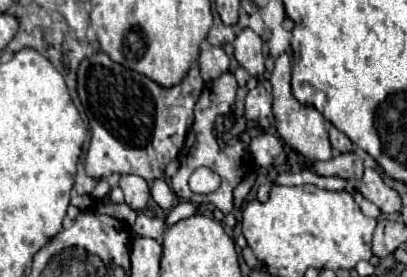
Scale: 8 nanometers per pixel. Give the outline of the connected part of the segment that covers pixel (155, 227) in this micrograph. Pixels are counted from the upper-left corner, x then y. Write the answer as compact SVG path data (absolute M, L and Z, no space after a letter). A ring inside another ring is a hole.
M138 217L134 223L134 231L136 235L144 235L144 237L152 237L152 239L162 239L164 231L166 231L166 221L162 217Z

